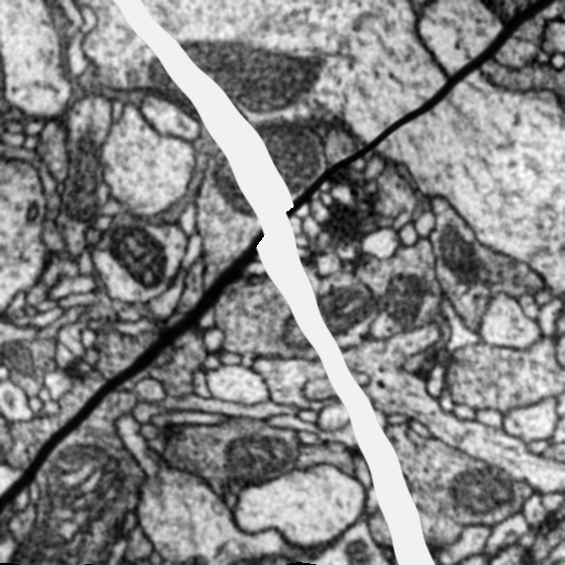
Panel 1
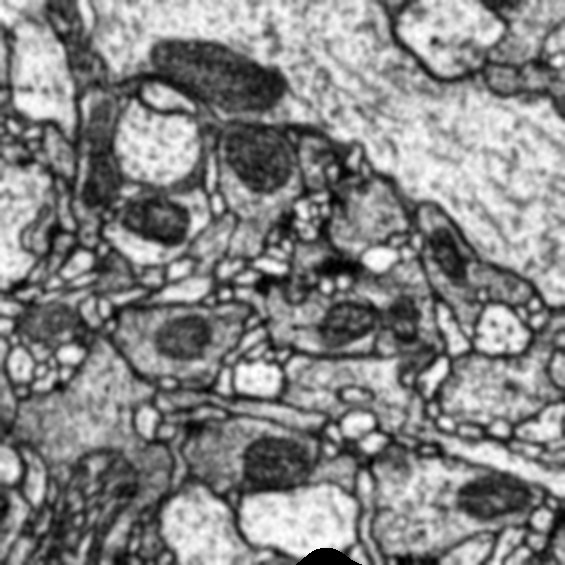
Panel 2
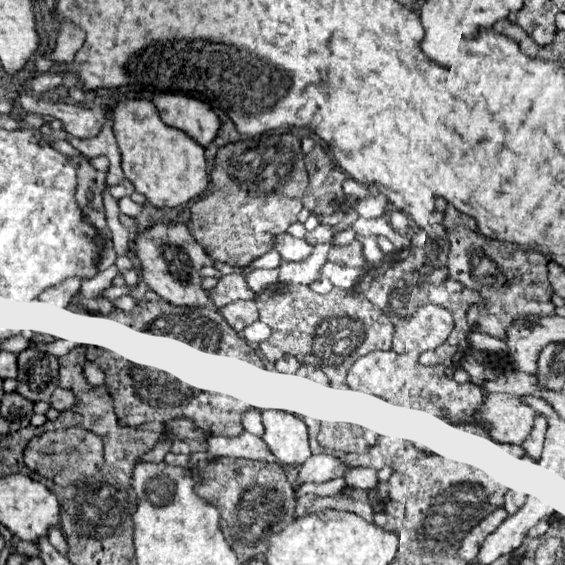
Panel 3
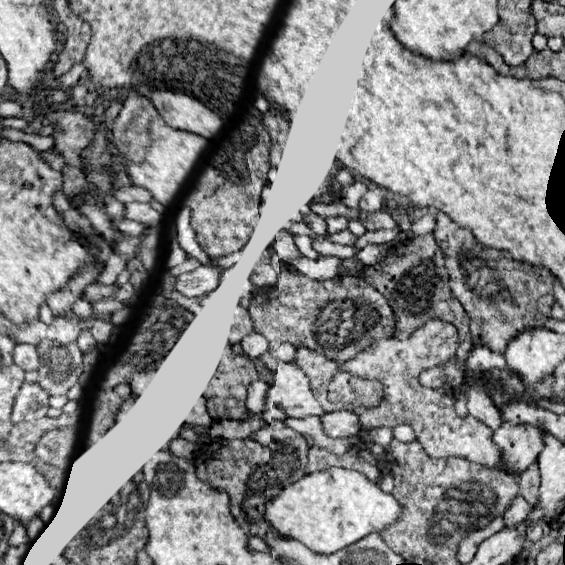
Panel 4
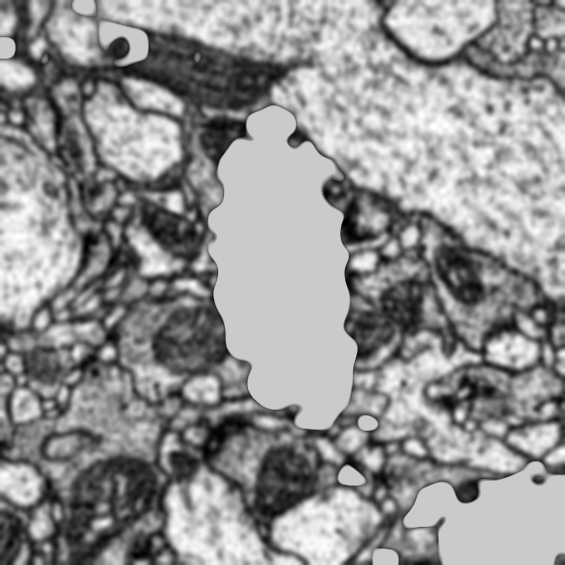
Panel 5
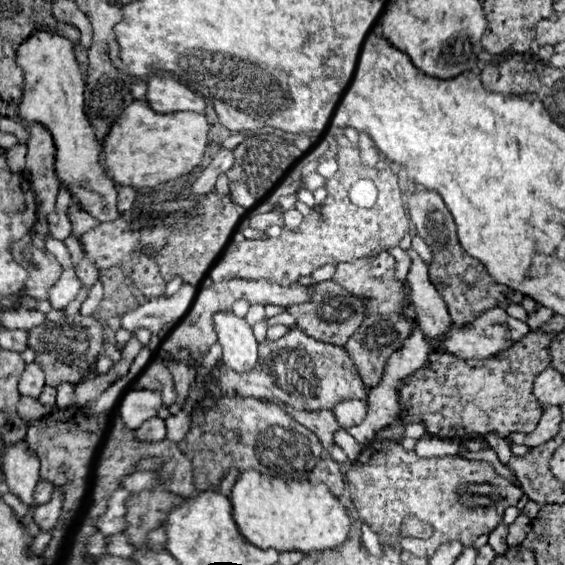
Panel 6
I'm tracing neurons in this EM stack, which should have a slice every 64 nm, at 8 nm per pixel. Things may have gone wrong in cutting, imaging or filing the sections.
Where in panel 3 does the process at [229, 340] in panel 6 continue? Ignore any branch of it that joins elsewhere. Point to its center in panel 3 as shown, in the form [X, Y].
[287, 437]

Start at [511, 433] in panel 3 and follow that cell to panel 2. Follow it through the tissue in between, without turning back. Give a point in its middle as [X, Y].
[548, 427]

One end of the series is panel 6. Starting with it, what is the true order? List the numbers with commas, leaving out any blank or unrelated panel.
6, 2, 1, 5, 4, 3

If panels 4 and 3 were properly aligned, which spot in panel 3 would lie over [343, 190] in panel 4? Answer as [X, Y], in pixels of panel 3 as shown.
[344, 197]

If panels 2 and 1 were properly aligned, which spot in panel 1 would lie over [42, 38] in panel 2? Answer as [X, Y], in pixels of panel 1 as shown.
[39, 31]

